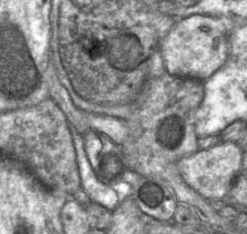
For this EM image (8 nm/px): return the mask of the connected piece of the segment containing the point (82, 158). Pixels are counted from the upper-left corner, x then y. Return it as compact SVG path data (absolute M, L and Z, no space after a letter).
M70 124L69 129L73 137L81 187L91 202L97 203L110 211L114 210L121 203L118 193L111 186L100 181L87 157L83 136L74 125Z

